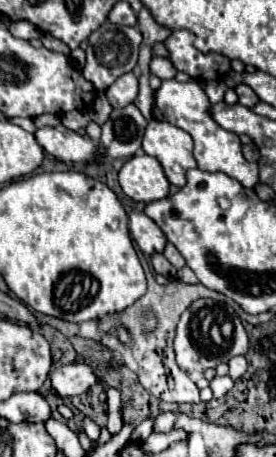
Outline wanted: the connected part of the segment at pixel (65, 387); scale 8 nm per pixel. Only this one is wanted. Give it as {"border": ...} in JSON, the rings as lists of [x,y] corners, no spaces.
{"border":[[[90,363],[60,365],[52,371],[52,387],[60,397],[82,395],[96,383],[98,383],[98,373]]]}

